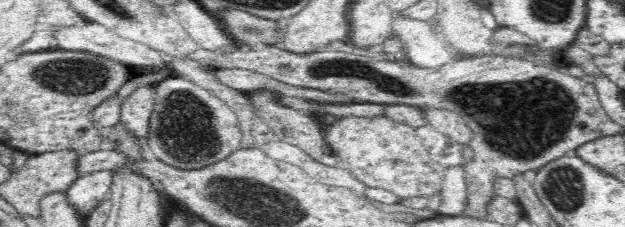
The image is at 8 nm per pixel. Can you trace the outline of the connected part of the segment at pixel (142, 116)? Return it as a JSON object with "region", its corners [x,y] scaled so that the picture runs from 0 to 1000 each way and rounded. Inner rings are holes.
{"region":[[[224,374],[194,454],[192,537],[227,626],[235,608],[240,511],[246,480],[246,423],[245,374]]]}

